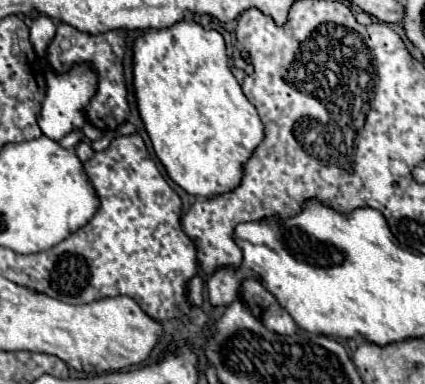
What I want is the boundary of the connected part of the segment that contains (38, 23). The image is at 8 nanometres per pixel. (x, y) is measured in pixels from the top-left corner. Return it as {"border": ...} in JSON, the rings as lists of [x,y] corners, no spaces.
{"border":[[[37,16],[31,24],[31,44],[39,56],[45,56],[53,36],[55,36],[55,22],[49,16]]]}

